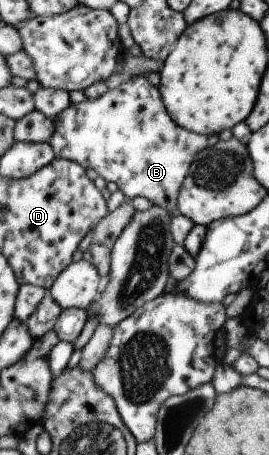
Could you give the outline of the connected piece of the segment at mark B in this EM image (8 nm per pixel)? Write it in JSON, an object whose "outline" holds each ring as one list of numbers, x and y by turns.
{"outline":[[144,75,131,77,116,89,107,89,95,100,75,97,53,121,54,131,49,144,54,157,75,161,84,169,96,171,106,182,116,183,125,201,146,197,152,206,166,208,170,213,176,213,177,195,190,162,201,149,218,140,217,134,197,134,176,125,166,113,159,89,150,85]]}

